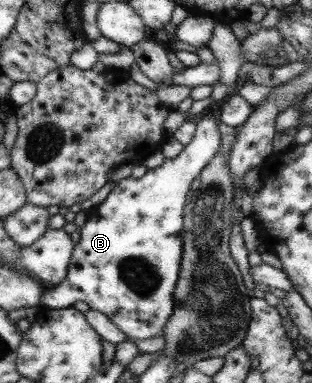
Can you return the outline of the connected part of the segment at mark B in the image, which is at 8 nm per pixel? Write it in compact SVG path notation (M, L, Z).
M203 117L196 123L196 128L191 138L191 141L183 146L180 153L172 159L163 158L162 163L154 168L149 168L146 172L139 177L139 179L133 179L128 176L120 179L113 187L105 199L103 199L95 207L89 209L86 212L86 220L78 230L79 240L74 244L69 265L67 265L65 279L55 286L44 286L41 298L39 299L39 308L48 311L66 311L71 310L73 304L76 301L83 301L87 304L89 309L99 311L99 313L105 315L111 323L113 323L121 333L123 333L128 339L131 340L144 340L152 337L163 336L163 327L167 323L167 319L170 318L173 309L175 309L175 303L173 303L173 291L174 283L177 281L180 257L182 252L182 215L184 210L185 197L187 197L187 191L189 191L189 184L200 171L209 163L210 159L218 152L219 149L219 132L217 131L217 125L212 118Z

